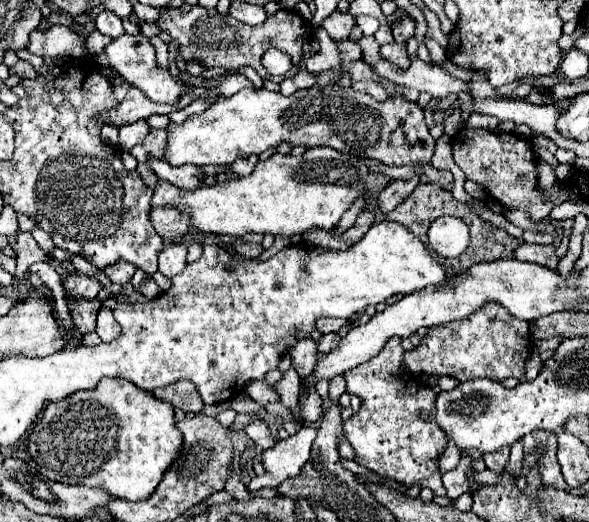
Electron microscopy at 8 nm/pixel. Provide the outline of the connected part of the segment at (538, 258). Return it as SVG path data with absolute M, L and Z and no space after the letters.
M522 244L518 246L518 250L514 252L518 260L524 260L524 262L534 262L534 264L542 264L542 266L550 266L552 270L556 270L558 266L558 258L554 254L556 250L556 244L546 244L546 246L540 246L540 244Z

